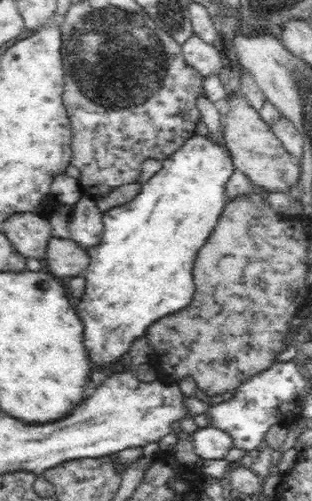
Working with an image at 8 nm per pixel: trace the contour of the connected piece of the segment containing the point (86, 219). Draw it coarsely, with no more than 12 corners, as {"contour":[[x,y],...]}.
{"contour":[[82,196],[68,222],[71,240],[87,249],[104,236],[103,214]]}

